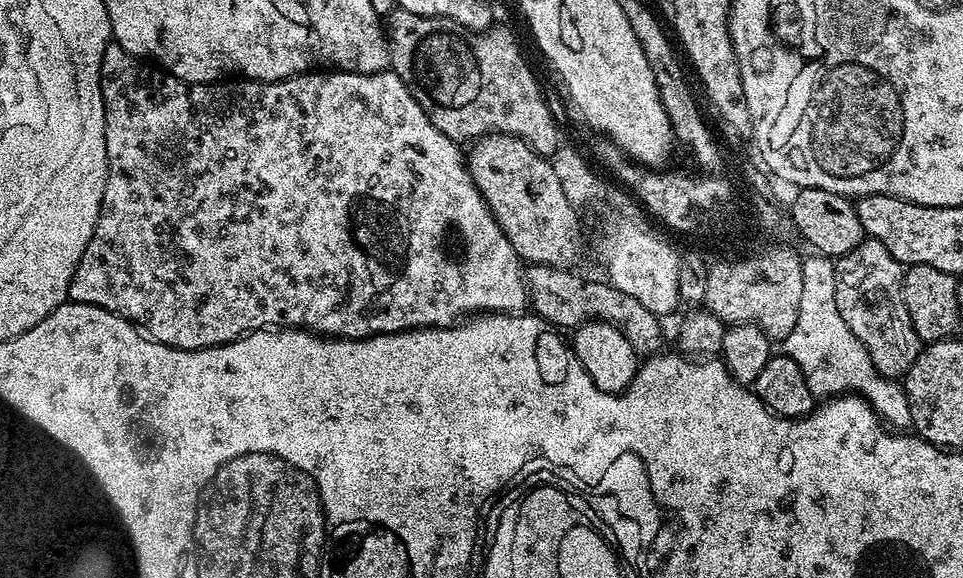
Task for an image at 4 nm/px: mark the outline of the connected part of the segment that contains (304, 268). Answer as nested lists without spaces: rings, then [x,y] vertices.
[[[113,42],[109,44],[106,54],[102,54],[100,85],[104,99],[104,137],[106,138],[106,154],[108,155],[108,177],[106,178],[106,190],[102,194],[102,202],[100,203],[96,235],[90,238],[90,242],[74,270],[74,278],[68,287],[68,300],[71,303],[93,304],[99,308],[110,310],[114,314],[132,321],[153,340],[182,350],[198,350],[199,348],[213,348],[215,344],[229,344],[231,340],[237,340],[240,336],[248,335],[249,332],[268,330],[273,326],[299,326],[301,329],[317,333],[325,338],[359,339],[380,336],[383,332],[407,332],[410,328],[444,328],[457,323],[469,314],[483,312],[520,314],[529,307],[528,288],[524,284],[524,268],[520,255],[493,218],[492,211],[486,206],[484,196],[474,186],[468,173],[466,156],[461,145],[446,134],[442,134],[442,130],[438,130],[438,126],[434,126],[434,122],[428,120],[428,115],[424,113],[422,106],[418,106],[414,94],[410,94],[410,90],[402,82],[402,78],[397,76],[395,72],[385,70],[371,72],[367,76],[361,72],[313,70],[302,72],[299,76],[291,76],[289,80],[265,82],[247,78],[232,78],[227,82],[187,84],[185,80],[169,76],[151,63],[141,62],[126,50],[122,50],[120,44]]]

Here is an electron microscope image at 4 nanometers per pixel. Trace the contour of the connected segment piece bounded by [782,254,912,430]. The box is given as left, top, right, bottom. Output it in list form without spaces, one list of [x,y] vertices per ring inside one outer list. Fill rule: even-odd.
[[[805,255],[802,260],[802,302],[798,302],[798,318],[790,334],[782,341],[783,351],[798,362],[813,397],[859,394],[872,405],[885,425],[896,430],[907,429],[912,423],[912,415],[903,387],[895,379],[877,372],[862,342],[854,338],[850,326],[846,326],[846,322],[842,322],[842,314],[838,314],[833,257],[808,255],[812,256]]]

